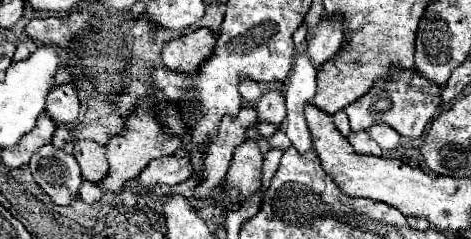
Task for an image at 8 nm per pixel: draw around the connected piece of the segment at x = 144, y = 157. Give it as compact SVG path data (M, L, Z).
M143 100L139 102L135 114L129 118L127 122L127 128L123 134L119 136L113 136L109 138L107 142L107 160L109 160L109 172L107 176L97 182L97 186L103 190L103 192L111 192L111 194L119 194L123 192L123 186L125 182L129 180L135 180L139 176L139 172L155 158L163 158L163 156L169 156L173 154L177 148L181 148L181 140L175 138L175 136L167 136L157 120L155 120L155 114L151 110L151 100Z

